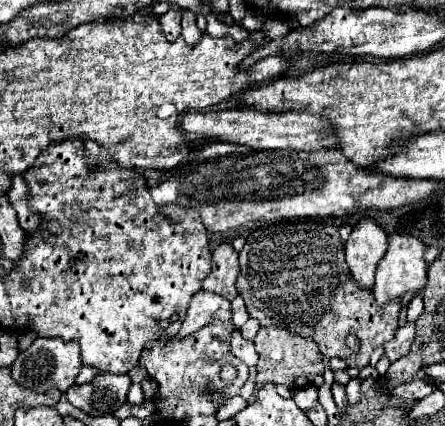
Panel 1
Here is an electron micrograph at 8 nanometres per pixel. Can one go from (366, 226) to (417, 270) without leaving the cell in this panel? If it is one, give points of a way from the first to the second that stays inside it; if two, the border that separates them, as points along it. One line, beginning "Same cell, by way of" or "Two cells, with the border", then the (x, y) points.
Two cells, with the border (372, 290), (376, 279), (377, 265), (379, 264), (379, 261), (383, 259), (388, 249), (388, 234)

